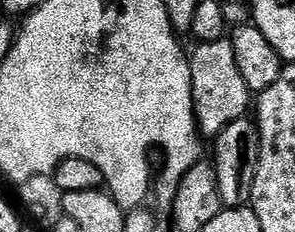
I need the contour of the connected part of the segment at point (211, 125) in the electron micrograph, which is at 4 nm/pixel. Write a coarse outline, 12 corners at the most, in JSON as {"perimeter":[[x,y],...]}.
{"perimeter":[[232,40],[188,54],[193,114],[215,139],[251,109]]}

